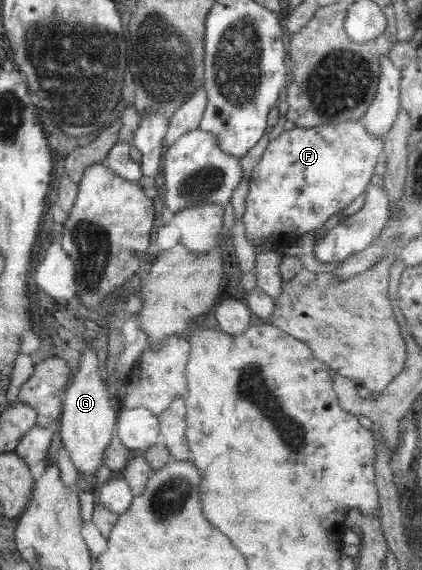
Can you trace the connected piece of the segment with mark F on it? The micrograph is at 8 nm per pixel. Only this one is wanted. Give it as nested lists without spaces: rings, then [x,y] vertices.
[[[361,120],[345,121],[336,125],[317,125],[311,128],[297,127],[290,130],[278,128],[268,142],[258,164],[250,173],[248,196],[245,201],[245,235],[256,245],[272,240],[284,249],[298,241],[303,233],[318,231],[334,213],[347,208],[356,197],[367,190],[375,167],[383,157],[384,142],[381,137],[368,133]]]

